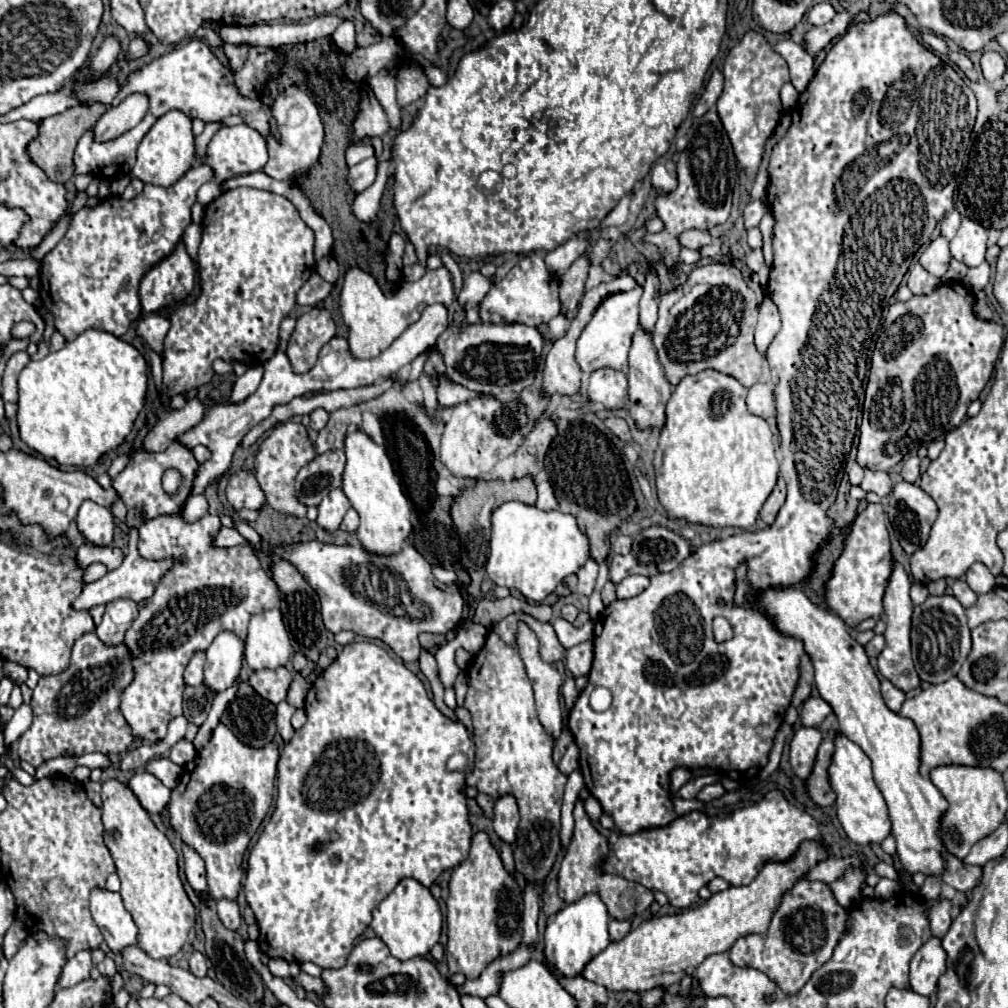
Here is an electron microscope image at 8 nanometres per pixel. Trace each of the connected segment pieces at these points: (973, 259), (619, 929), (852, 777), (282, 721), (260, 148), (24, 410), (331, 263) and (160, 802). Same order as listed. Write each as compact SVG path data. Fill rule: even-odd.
M965 217L957 235L951 239L951 255L967 267L977 267L985 261L985 243L987 229Z
M611 919L611 923L609 923L609 935L611 935L611 939L613 941L617 941L617 939L623 939L627 933L629 933L629 929L631 929L631 921L629 919Z
M843 733L835 735L835 753L833 753L833 759L829 765L829 785L831 785L833 793L837 795L837 799L835 799L837 819L853 843L857 843L857 845L881 843L891 833L887 803L873 781L871 761L861 751L861 747L855 745L853 741L849 741Z
M287 701L277 705L277 729L279 729L281 737L283 737L283 741L289 741L293 737L293 733L295 733L293 727L291 727L291 717L293 717L295 711L297 709L293 705L289 705Z
M235 125L235 127L221 127L211 143L207 145L207 165L213 169L213 179L209 183L205 183L200 187L197 193L197 201L203 205L209 205L213 199L221 194L221 183L239 175L247 175L247 173L255 173L261 171L267 163L267 143L261 137L259 131L255 131L249 125Z
M87 329L63 349L49 353L39 361L31 361L19 377L19 409L17 425L21 439L45 459L55 459L59 465L91 467L97 459L121 445L133 429L133 423L145 403L147 391L147 363L143 355L129 343L105 331Z
M323 257L323 259L319 259L315 271L317 271L325 281L329 281L329 283L335 283L337 277L339 277L339 265L337 265L337 261L335 261L333 257Z
M137 771L129 781L131 791L137 795L143 809L147 809L151 815L163 813L171 805L171 789L165 787L155 775L149 775L147 771Z

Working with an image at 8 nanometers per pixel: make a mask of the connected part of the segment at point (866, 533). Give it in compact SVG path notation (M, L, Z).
M869 503L845 533L843 551L833 565L833 575L825 583L825 603L837 613L849 629L855 629L867 617L883 613L883 593L891 575L891 543L885 527L885 513L881 505Z

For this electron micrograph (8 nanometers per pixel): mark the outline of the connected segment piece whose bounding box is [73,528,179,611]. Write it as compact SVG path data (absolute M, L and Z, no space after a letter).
M131 528L129 531L128 553L125 556L125 561L121 563L121 569L115 569L115 571L109 571L105 577L101 577L99 581L93 581L89 585L83 587L81 595L75 599L73 607L75 609L81 609L81 611L87 611L95 605L107 605L109 601L113 599L121 599L121 597L127 597L127 599L133 599L133 601L143 601L143 599L149 599L149 595L153 595L153 591L157 589L157 583L161 581L161 575L165 575L167 571L171 571L179 559L161 559L161 561L153 561L153 559L143 559L139 555L138 551L138 530Z

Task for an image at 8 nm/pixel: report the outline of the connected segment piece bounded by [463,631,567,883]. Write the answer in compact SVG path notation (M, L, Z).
M495 631L487 635L483 649L473 657L467 679L469 689L463 705L471 713L477 747L475 769L467 777L467 785L477 787L493 799L501 795L515 797L521 815L513 847L515 865L525 881L543 883L561 855L559 817L567 779L551 759L555 739L545 731L537 717L533 689L519 653L507 643L501 643L501 637Z

